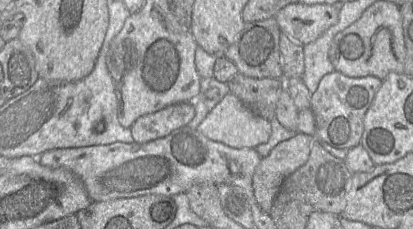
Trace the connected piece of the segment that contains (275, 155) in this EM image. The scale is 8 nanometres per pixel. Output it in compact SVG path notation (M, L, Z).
M297 132L261 159L253 174L252 186L255 199L264 212L270 212L283 181L307 162L312 138Z

